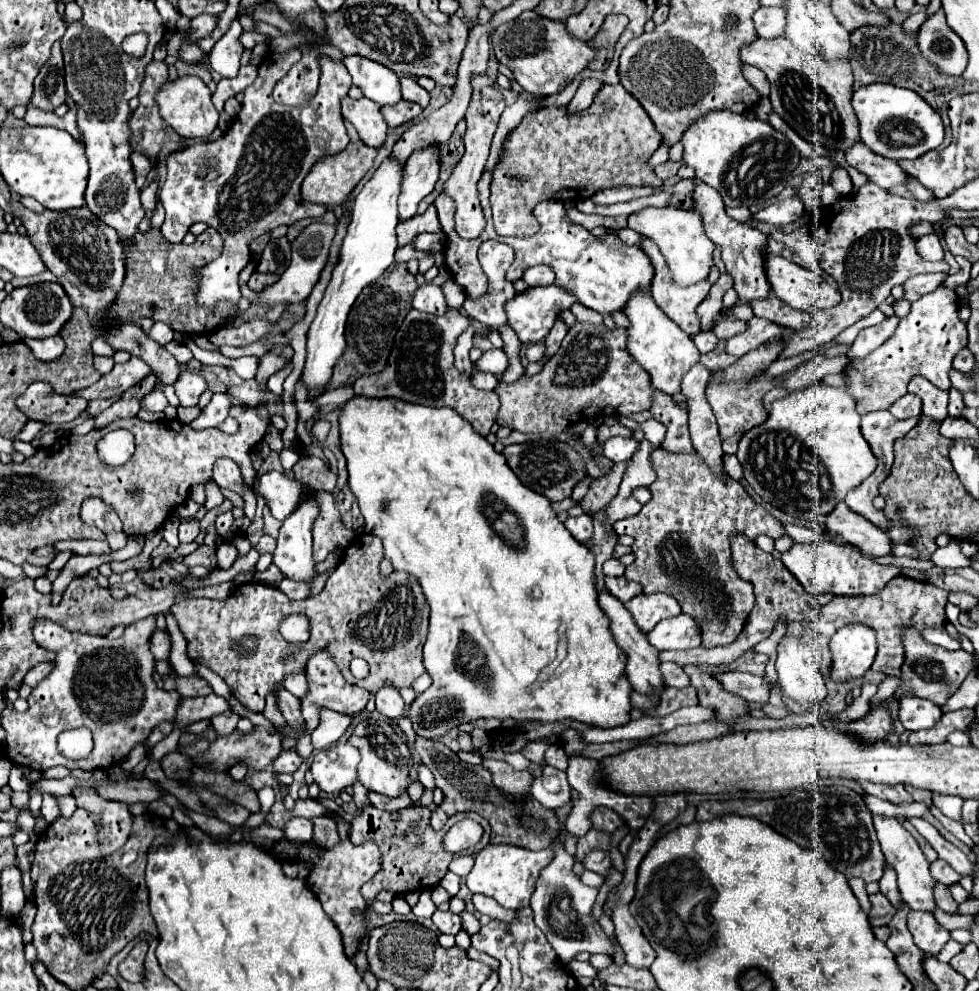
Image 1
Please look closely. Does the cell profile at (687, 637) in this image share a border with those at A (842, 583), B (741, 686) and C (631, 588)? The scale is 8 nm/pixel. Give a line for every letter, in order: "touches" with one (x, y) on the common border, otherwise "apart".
A: apart
B: apart
C: apart

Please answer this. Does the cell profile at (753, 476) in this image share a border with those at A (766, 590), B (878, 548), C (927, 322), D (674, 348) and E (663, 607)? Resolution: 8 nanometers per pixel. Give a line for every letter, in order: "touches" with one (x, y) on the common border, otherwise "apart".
A: apart
B: touches (832, 509)
C: touches (854, 400)
D: apart
E: apart

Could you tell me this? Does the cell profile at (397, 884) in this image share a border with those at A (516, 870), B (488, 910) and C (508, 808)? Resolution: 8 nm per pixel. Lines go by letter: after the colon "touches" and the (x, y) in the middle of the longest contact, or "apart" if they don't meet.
A: touches (482, 847)
B: apart
C: touches (481, 817)

